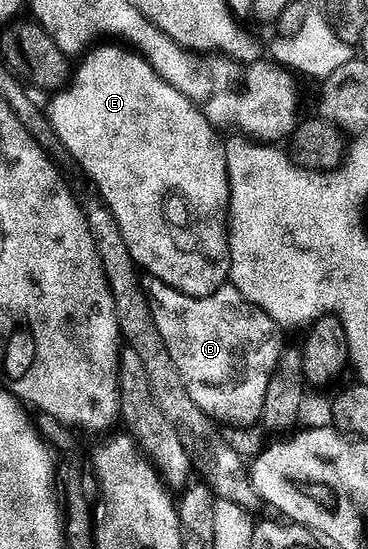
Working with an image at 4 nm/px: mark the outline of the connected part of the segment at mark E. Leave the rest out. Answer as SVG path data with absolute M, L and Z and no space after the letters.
M107 42L104 48L92 47L82 53L81 59L73 68L73 82L65 90L54 93L51 105L46 106L45 115L51 129L58 136L58 143L68 148L79 159L84 170L99 183L101 191L107 195L111 214L119 227L119 236L127 247L127 252L144 268L148 277L165 282L190 296L212 296L217 289L224 287L229 280L227 259L227 206L231 203L231 187L227 181L227 150L224 141L219 141L220 133L215 125L207 121L200 105L194 104L188 96L181 94L154 69L153 65L134 48L119 42Z

